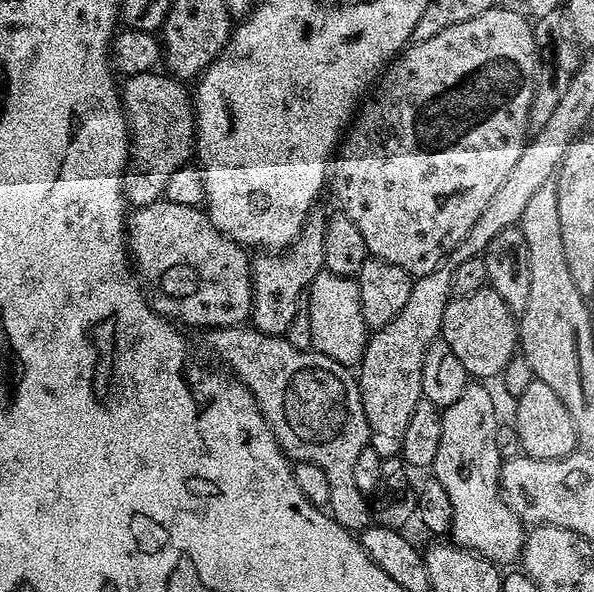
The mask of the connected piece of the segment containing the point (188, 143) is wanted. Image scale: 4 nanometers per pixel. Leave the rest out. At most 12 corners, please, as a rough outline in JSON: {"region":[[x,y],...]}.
{"region":[[159,72],[127,78],[130,122],[126,197],[165,196],[189,164],[196,126],[180,89],[156,89]]}

